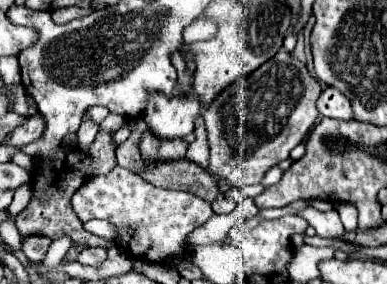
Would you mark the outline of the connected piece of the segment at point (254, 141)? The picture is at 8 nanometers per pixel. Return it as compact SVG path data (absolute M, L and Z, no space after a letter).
M280 50L264 66L254 70L254 74L248 74L246 78L238 78L236 82L232 82L208 106L208 110L204 110L204 126L208 132L208 144L210 144L210 168L216 174L222 174L236 188L242 188L248 184L260 184L264 174L272 166L286 160L290 156L290 150L296 148L314 126L318 118L316 100L320 92L322 92L320 84L308 74L306 66L284 50Z

